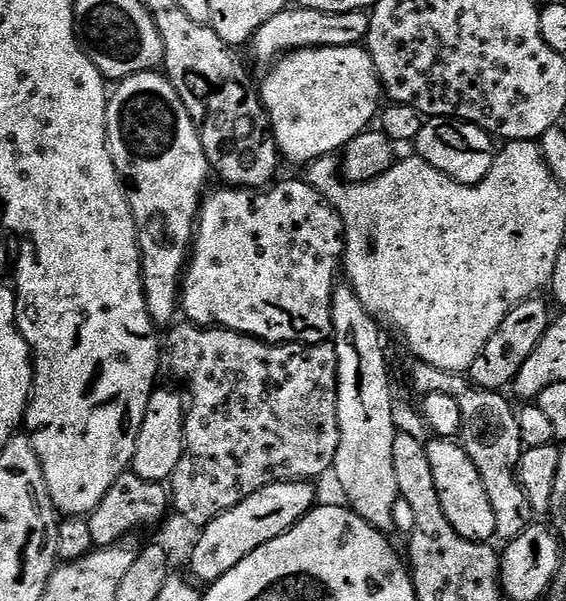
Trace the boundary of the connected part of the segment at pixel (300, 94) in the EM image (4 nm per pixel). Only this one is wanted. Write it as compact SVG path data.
M363 45L311 46L285 54L259 83L260 98L272 122L272 134L281 155L292 162L316 162L327 154L343 151L354 136L364 133L377 121L382 109L382 87L376 65Z

